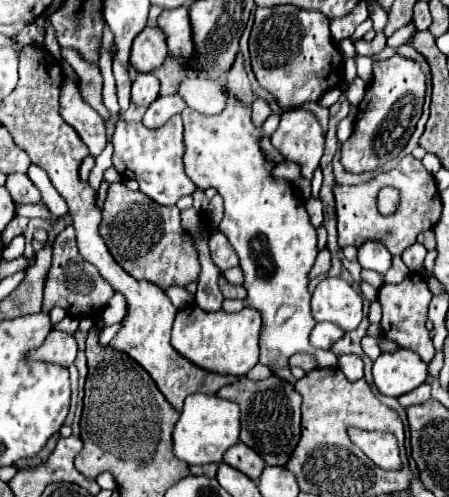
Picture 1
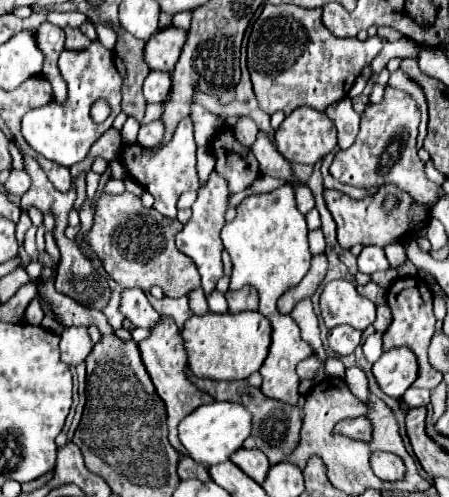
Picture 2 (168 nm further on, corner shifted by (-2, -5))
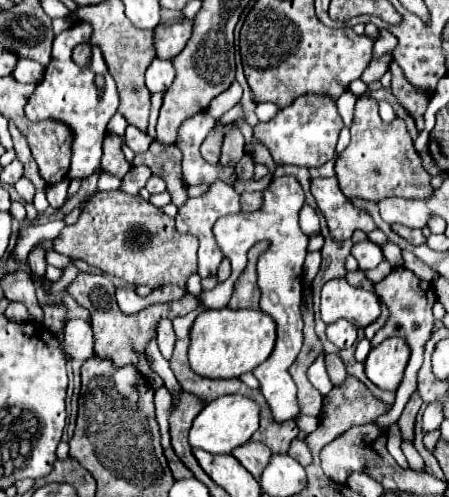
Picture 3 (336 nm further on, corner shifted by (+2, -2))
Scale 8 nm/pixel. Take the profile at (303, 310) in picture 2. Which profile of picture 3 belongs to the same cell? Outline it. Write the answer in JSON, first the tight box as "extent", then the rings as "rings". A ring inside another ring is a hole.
{"extent":[308,355,332,395],"rings":[[[320,355],[320,357],[312,363],[312,367],[308,369],[308,377],[310,377],[310,383],[312,383],[322,395],[326,395],[326,393],[332,389],[332,381],[330,381],[330,377],[328,377],[328,373],[326,373],[326,365],[324,365],[324,355]]]}

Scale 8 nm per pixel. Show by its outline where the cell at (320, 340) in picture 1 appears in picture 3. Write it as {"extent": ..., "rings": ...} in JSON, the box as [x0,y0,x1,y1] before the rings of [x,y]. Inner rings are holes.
{"extent":[326,319,356,349],"rings":[[[344,319],[330,323],[326,327],[326,335],[338,349],[346,349],[356,343],[356,329],[354,325],[350,325],[350,321],[344,321]]]}

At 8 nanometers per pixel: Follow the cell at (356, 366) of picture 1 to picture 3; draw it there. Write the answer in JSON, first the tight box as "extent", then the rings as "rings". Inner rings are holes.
{"extent":[385,423,409,469],"rings":[[[395,423],[389,426],[385,431],[386,436],[386,447],[390,455],[403,469],[408,469],[409,465],[407,459],[402,451],[401,444],[401,433],[398,424]]]}

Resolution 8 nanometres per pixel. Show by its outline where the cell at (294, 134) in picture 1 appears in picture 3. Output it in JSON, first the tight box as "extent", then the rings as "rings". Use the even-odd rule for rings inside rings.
{"extent":[254,93,344,167],"rings":[[[306,93],[294,99],[292,105],[280,109],[274,119],[258,123],[254,127],[254,139],[260,141],[276,165],[296,165],[296,167],[320,167],[336,157],[336,141],[344,129],[342,117],[338,113],[336,101],[328,95]]]}

